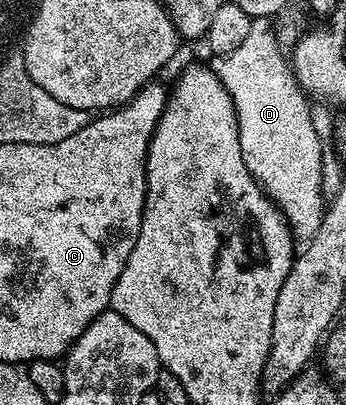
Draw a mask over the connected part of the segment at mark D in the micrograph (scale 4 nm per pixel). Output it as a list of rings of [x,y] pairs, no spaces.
[[[269,17],[253,18],[249,35],[242,45],[230,54],[215,57],[211,68],[230,92],[235,104],[236,118],[239,120],[239,143],[242,145],[243,159],[248,171],[263,187],[265,194],[281,209],[292,232],[297,236],[312,237],[320,227],[324,211],[322,182],[321,142],[314,128],[312,106],[301,89],[287,57],[282,54],[282,44],[276,28]]]

